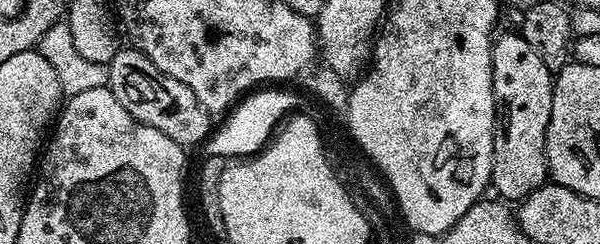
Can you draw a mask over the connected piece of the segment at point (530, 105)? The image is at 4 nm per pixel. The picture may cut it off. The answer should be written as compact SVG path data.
M520 31L502 33L492 43L492 86L496 100L496 134L492 148L490 185L493 190L496 188L501 193L497 194L505 202L519 203L525 197L529 197L538 187L542 187L550 177L546 155L546 131L550 123L554 75L547 69L541 56L534 51L533 47L530 47L529 43L526 43Z

